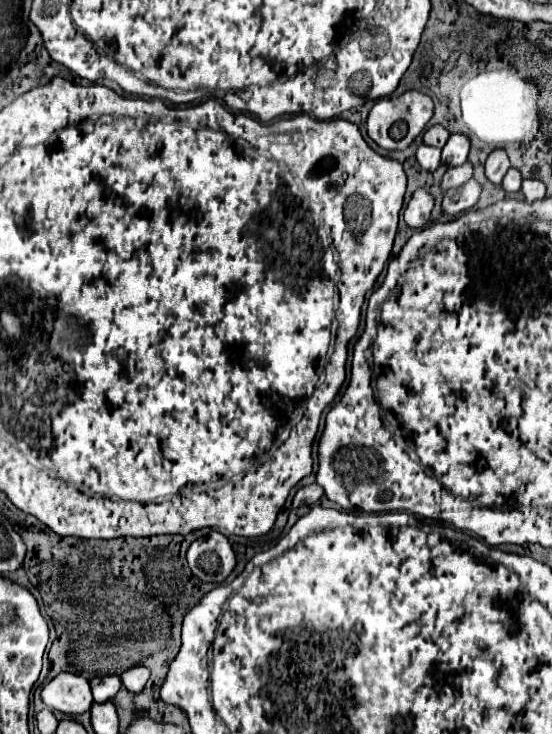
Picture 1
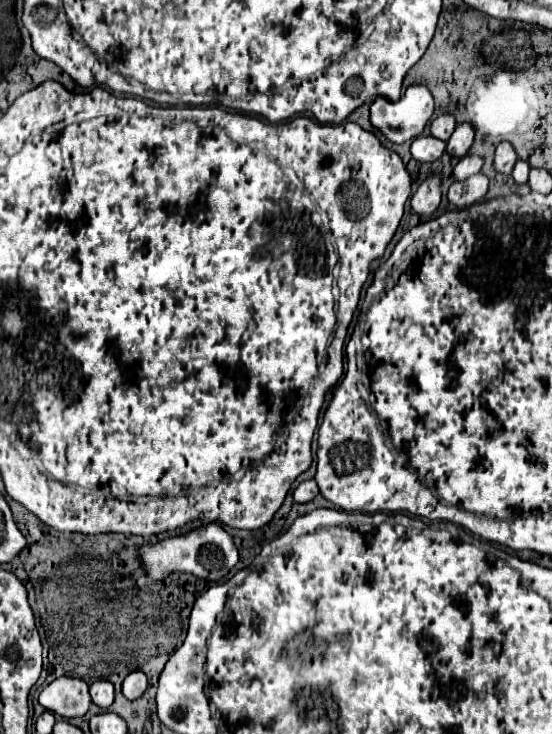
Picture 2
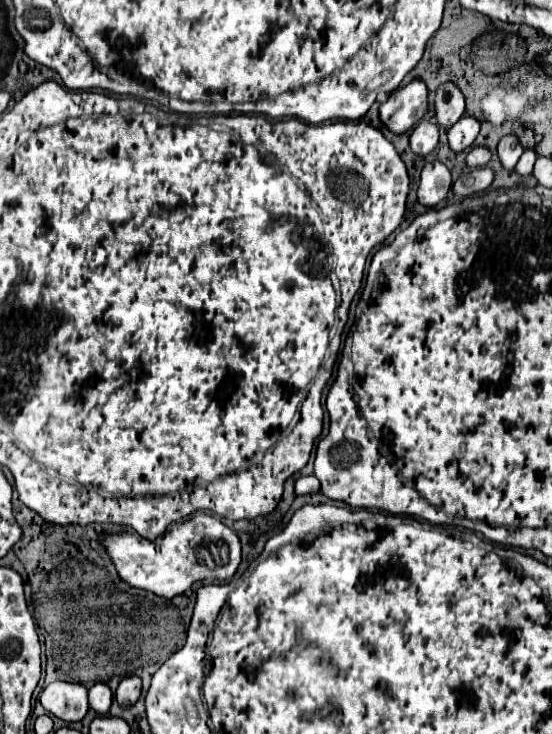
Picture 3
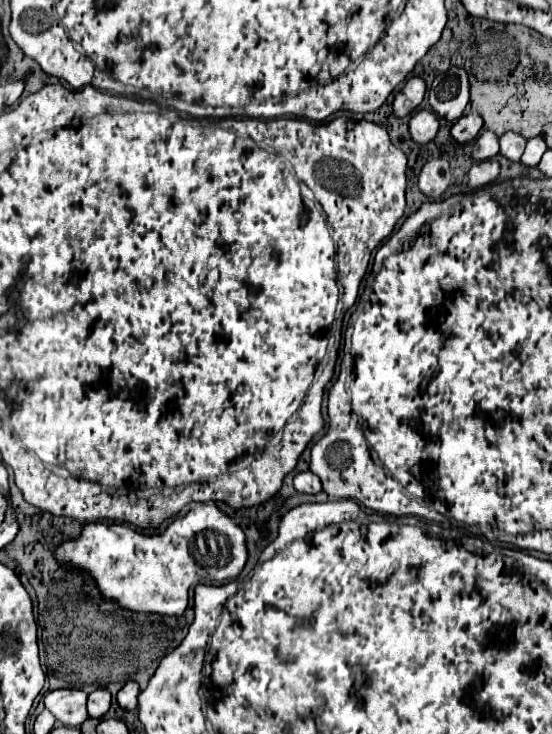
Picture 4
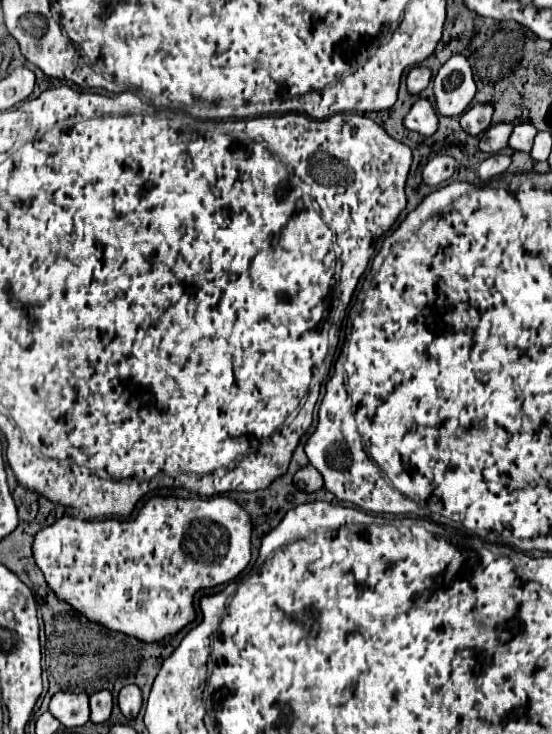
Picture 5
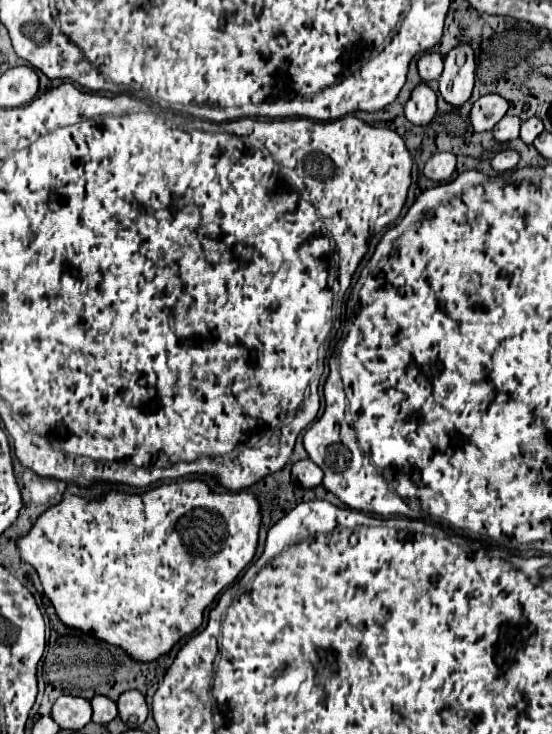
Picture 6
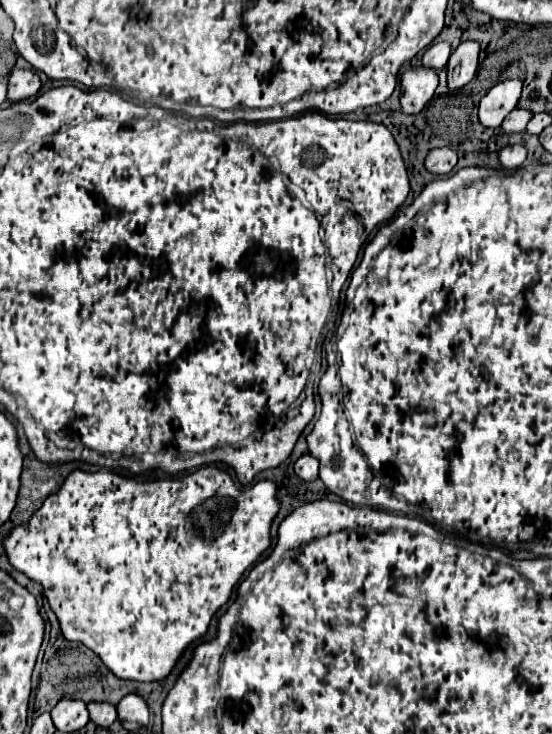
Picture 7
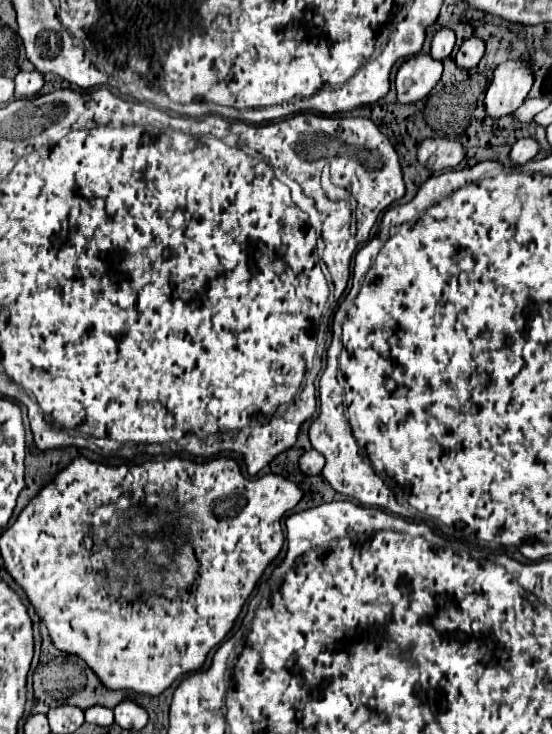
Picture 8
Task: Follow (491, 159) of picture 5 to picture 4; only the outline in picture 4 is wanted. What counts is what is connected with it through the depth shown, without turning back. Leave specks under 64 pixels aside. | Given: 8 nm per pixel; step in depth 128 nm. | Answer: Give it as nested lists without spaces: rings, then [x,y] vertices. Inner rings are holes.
[[[484,160],[484,162],[476,162],[470,168],[470,178],[468,184],[470,188],[480,188],[486,184],[492,184],[500,174],[500,164],[496,160]]]

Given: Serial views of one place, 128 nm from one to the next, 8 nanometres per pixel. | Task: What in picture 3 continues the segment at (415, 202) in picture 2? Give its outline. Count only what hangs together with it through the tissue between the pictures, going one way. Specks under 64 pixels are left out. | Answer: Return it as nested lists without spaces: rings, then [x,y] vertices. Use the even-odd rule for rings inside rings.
[[[428,162],[422,170],[420,186],[418,186],[418,202],[426,208],[438,206],[452,186],[450,170],[442,162]]]

